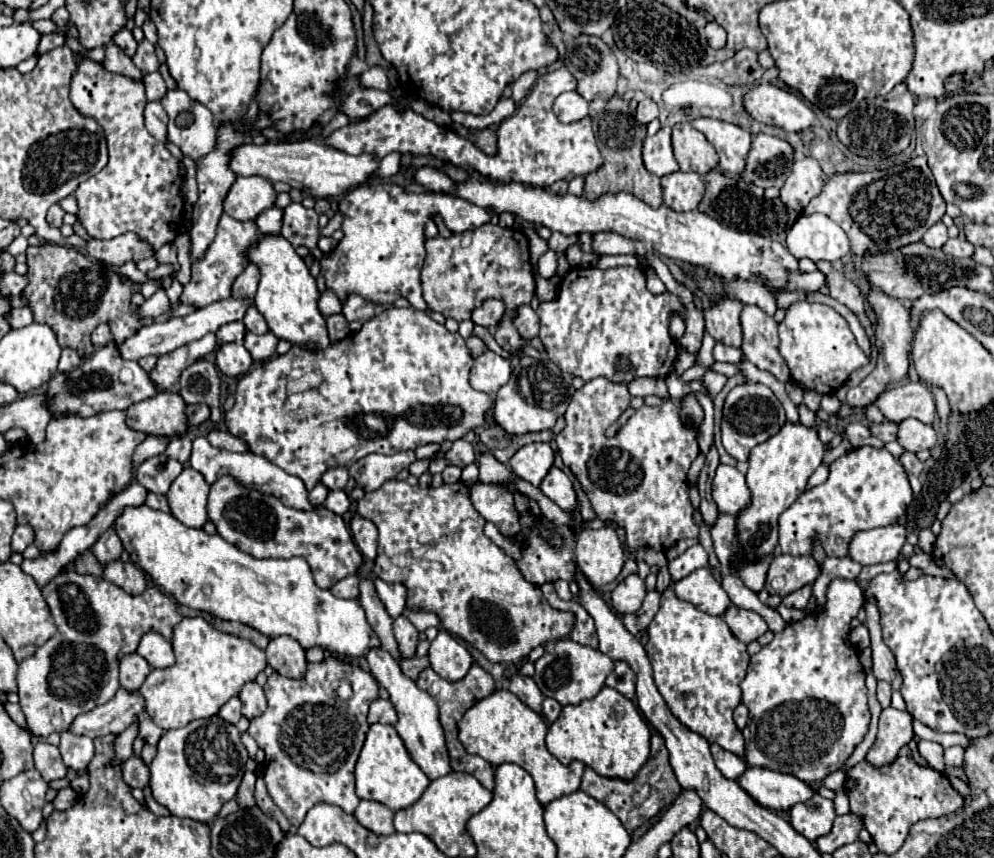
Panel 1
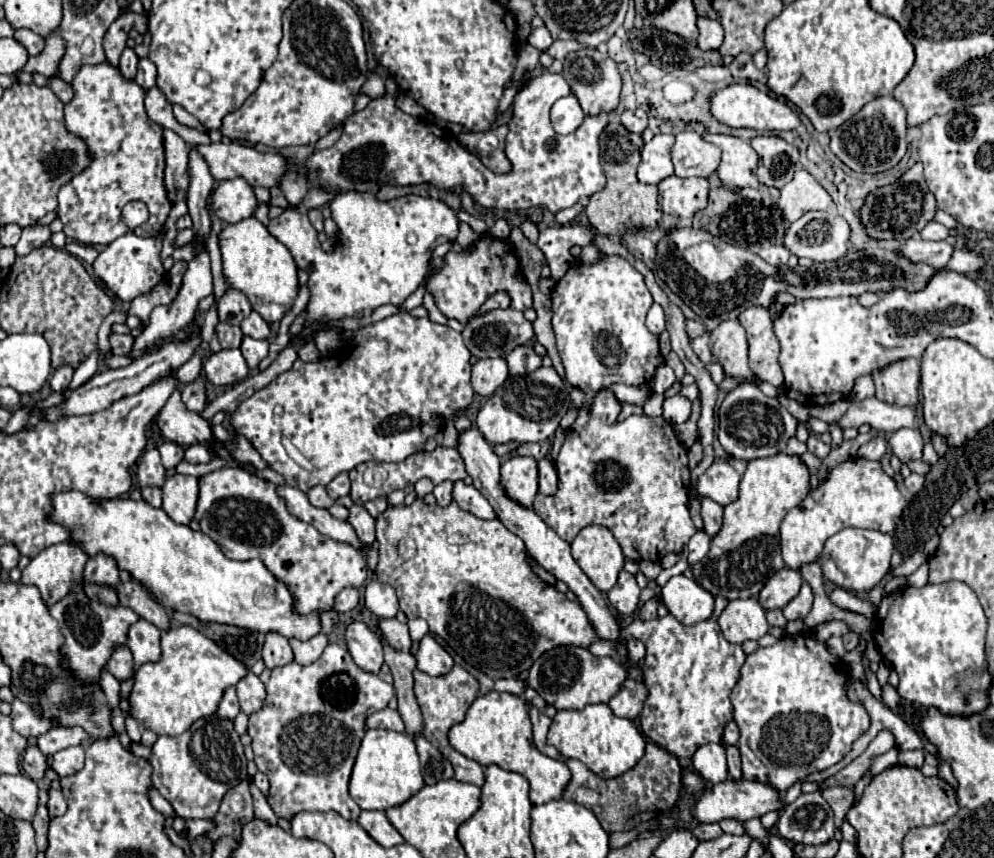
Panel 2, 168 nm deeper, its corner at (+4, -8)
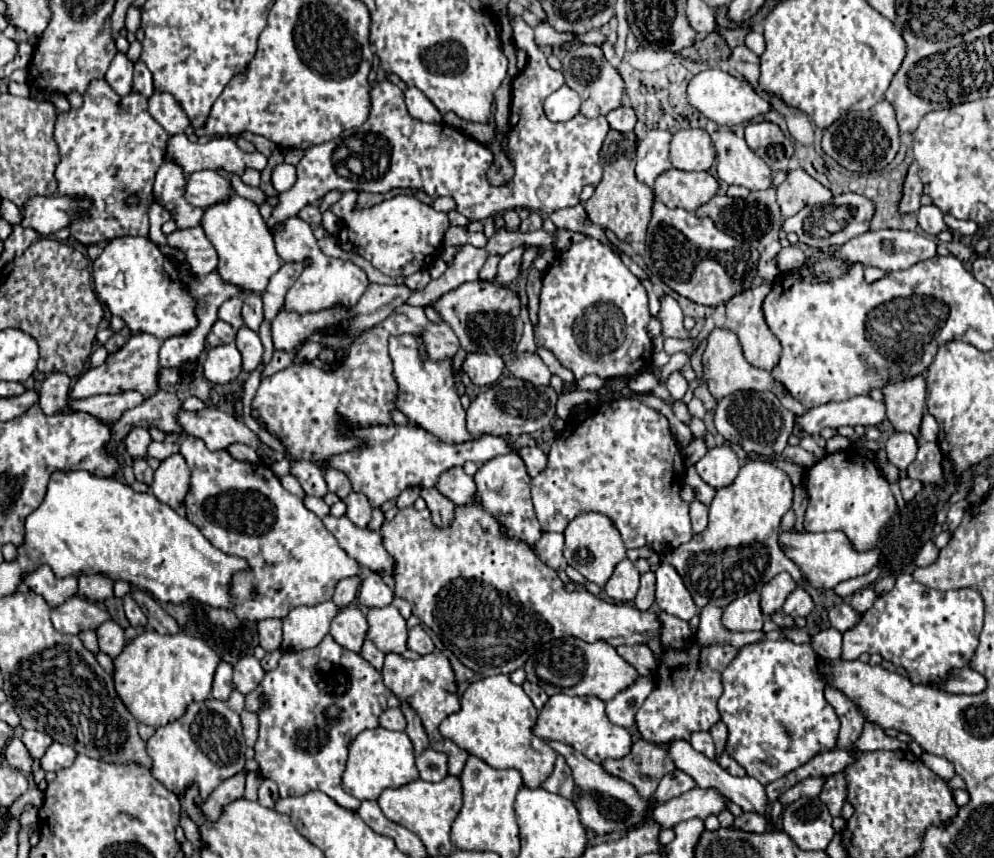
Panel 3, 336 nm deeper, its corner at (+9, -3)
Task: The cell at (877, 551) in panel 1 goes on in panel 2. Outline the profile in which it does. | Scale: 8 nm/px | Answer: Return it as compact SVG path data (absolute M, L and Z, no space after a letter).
M843 529L837 535L829 537L825 541L825 547L817 559L817 563L823 569L823 579L847 589L847 591L857 591L865 593L871 591L889 571L889 561L893 555L893 537L887 533L879 533L873 529Z

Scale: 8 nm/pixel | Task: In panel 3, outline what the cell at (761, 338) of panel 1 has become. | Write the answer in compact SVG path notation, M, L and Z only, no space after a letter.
M762 284L762 286L748 290L748 292L738 294L736 298L732 298L732 302L726 302L726 322L724 322L724 328L734 330L738 334L742 350L744 350L744 358L752 366L762 368L766 372L770 372L778 364L780 354L782 354L782 346L780 346L778 338L770 332L770 328L764 320L764 312L762 312L762 302L764 302L766 294L770 292L770 288L772 288L770 284Z

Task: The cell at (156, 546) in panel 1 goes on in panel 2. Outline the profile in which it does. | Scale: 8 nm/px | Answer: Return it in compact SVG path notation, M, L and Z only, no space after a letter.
M63 491L51 495L53 509L49 513L49 521L63 525L69 531L69 541L79 545L89 557L97 553L105 553L117 561L117 567L123 571L129 571L133 579L137 579L147 591L155 595L163 607L171 607L175 611L183 611L189 615L195 615L201 621L211 623L227 623L245 627L251 631L277 631L283 637L297 637L301 641L311 639L321 631L319 615L295 615L291 609L293 595L287 585L279 583L269 569L259 561L233 561L223 555L219 545L211 541L205 533L193 531L187 525L175 523L163 509L149 507L145 501L133 501L129 497L117 497L117 499L103 499L95 501L83 495L81 491Z

